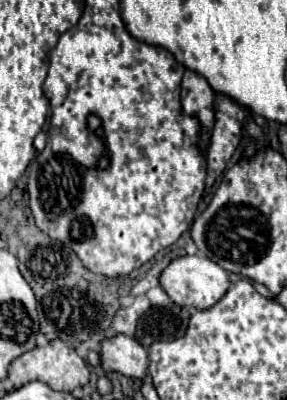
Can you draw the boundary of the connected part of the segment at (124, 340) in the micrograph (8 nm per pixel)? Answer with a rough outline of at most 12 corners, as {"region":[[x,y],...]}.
{"region":[[128,335],[102,341],[102,369],[148,375],[148,351]]}

